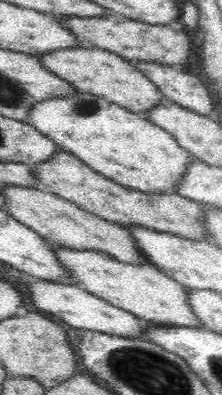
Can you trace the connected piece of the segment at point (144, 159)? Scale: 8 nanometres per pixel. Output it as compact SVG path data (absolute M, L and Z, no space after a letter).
M84 91L36 103L28 111L26 122L54 140L63 150L74 154L76 158L92 167L92 170L124 187L144 193L177 194L176 185L181 183L190 164L196 160L195 156L185 150L172 134L152 123L144 115L132 113L121 105L110 103L103 97Z

